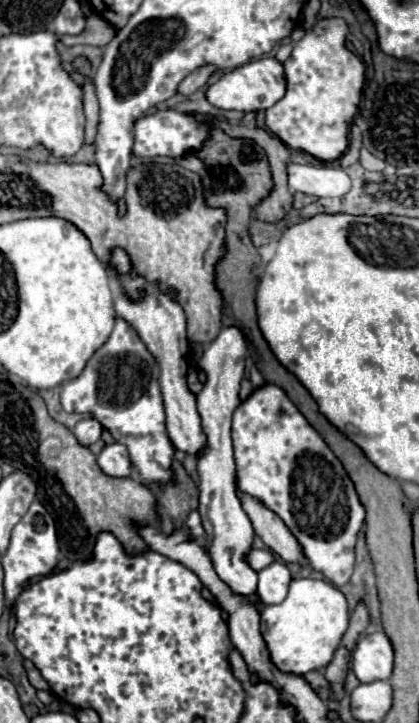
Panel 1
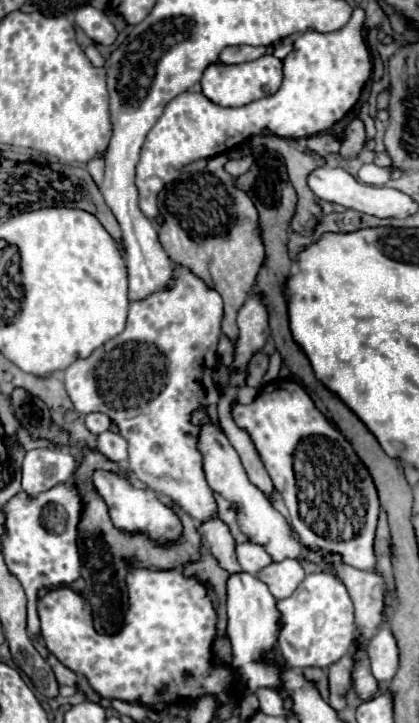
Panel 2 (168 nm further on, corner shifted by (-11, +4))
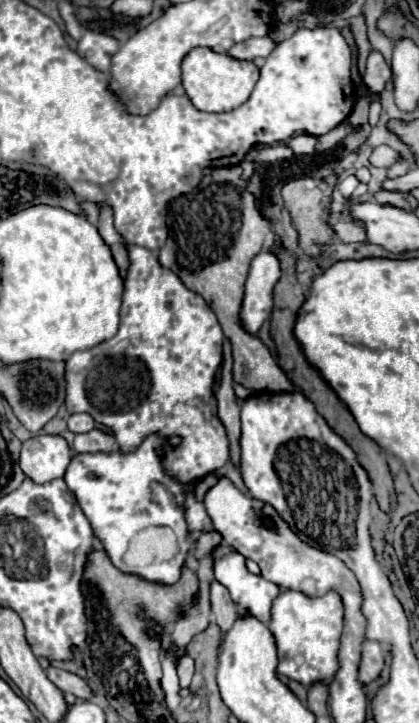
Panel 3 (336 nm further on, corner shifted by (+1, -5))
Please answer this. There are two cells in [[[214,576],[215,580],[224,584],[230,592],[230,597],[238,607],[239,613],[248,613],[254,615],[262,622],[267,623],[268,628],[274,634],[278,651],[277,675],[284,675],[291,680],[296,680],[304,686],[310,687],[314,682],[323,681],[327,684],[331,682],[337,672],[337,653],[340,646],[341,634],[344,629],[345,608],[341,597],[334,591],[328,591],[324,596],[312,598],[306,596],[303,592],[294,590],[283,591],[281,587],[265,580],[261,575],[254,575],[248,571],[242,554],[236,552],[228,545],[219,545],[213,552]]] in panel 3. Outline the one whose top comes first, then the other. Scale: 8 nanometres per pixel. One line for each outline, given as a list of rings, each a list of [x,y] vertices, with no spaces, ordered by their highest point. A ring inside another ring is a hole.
[[[228,545],[217,546],[213,552],[213,559],[215,580],[228,588],[230,597],[238,607],[238,612],[245,613],[247,611],[262,622],[268,623],[272,601],[281,593],[281,587],[274,584],[274,582],[265,580],[261,575],[254,575],[248,571],[245,564],[247,558],[244,558],[242,554],[239,554]]]
[[[294,590],[281,591],[272,601],[269,614],[268,628],[274,634],[278,651],[277,675],[284,675],[310,687],[314,682],[331,682],[337,672],[337,653],[340,646],[341,634],[344,629],[345,608],[341,597],[334,591],[328,591],[324,596],[312,598],[303,592]]]

